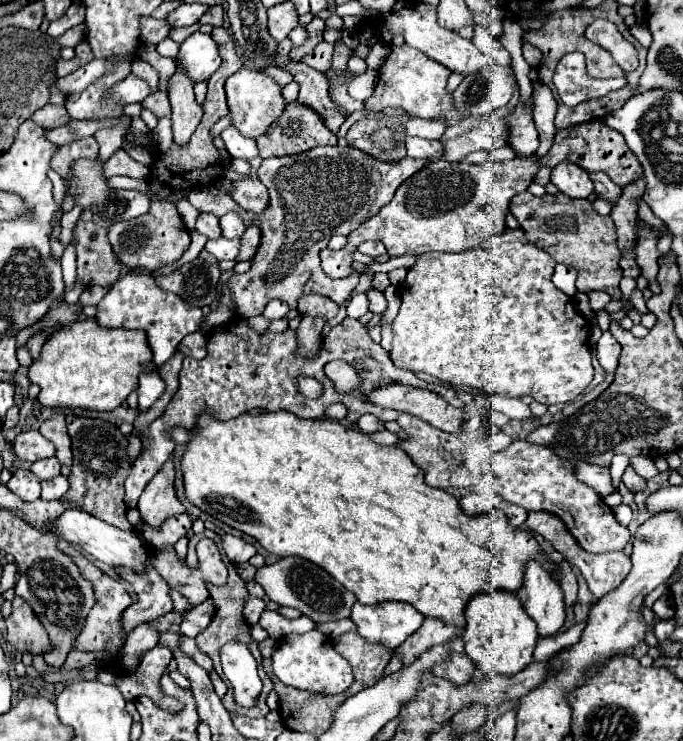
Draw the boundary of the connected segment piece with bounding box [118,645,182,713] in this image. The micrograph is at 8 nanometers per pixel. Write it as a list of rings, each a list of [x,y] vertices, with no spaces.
[[[156,645],[150,653],[142,657],[142,663],[136,669],[136,673],[122,671],[118,679],[118,689],[124,695],[124,699],[134,701],[138,695],[148,695],[162,709],[168,709],[172,713],[180,711],[182,709],[180,701],[172,697],[164,697],[160,693],[160,677],[166,671],[170,659],[172,659],[170,649],[164,645]]]

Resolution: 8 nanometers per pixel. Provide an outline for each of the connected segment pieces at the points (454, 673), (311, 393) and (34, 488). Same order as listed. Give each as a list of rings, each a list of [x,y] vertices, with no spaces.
[[[452,653],[452,657],[444,663],[438,663],[432,673],[436,677],[444,677],[448,681],[452,681],[454,685],[466,685],[470,681],[470,677],[474,675],[476,665],[472,665],[468,655],[462,653]]]
[[[300,377],[298,387],[300,387],[302,395],[306,395],[306,397],[318,397],[322,393],[322,385],[310,377]]]
[[[18,469],[6,485],[22,501],[36,501],[36,499],[40,499],[40,479],[32,471]]]

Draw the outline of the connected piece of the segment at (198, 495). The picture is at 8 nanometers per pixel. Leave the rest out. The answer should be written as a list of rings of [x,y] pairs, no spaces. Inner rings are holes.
[[[202,411],[196,419],[194,429],[190,431],[190,441],[186,443],[186,451],[180,459],[180,467],[182,467],[182,477],[184,477],[184,493],[192,505],[196,505],[204,513],[212,515],[214,519],[220,519],[224,525],[234,527],[234,529],[254,537],[260,543],[260,547],[264,547],[272,555],[302,557],[302,559],[316,563],[318,567],[326,569],[348,591],[352,591],[356,595],[356,599],[364,605],[374,605],[374,603],[390,601],[390,599],[392,601],[406,601],[406,603],[414,605],[424,617],[436,617],[436,619],[442,619],[444,623],[464,625],[464,607],[470,601],[470,597],[476,593],[482,593],[482,591],[498,591],[498,589],[518,591],[522,585],[526,561],[540,559],[540,561],[544,561],[546,569],[552,569],[552,573],[558,577],[556,565],[542,555],[536,539],[530,533],[508,525],[508,519],[504,513],[500,513],[498,509],[492,509],[492,513],[480,515],[480,517],[464,515],[458,501],[450,493],[446,493],[444,489],[434,489],[434,487],[426,485],[424,471],[418,469],[414,465],[414,461],[402,449],[378,445],[370,439],[370,435],[366,435],[358,429],[346,429],[340,421],[300,419],[288,411],[262,411],[256,415],[242,413],[236,419],[220,421],[214,417],[212,411]]]

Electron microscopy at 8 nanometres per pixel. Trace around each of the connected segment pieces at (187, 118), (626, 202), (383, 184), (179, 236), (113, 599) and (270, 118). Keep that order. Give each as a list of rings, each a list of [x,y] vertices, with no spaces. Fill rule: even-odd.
[[[176,69],[168,83],[168,95],[172,105],[172,131],[174,141],[184,145],[190,141],[192,133],[196,131],[202,119],[202,107],[194,99],[194,85],[184,77],[182,69]]]
[[[644,177],[628,183],[620,195],[620,199],[614,203],[614,209],[610,211],[610,217],[616,225],[616,233],[618,233],[618,249],[622,255],[628,255],[630,249],[634,247],[636,241],[636,217],[638,217],[638,199],[644,195],[646,189],[646,181]]]
[[[314,147],[290,157],[264,159],[258,169],[258,179],[268,187],[270,205],[262,215],[240,209],[224,191],[218,191],[218,187],[192,189],[188,201],[196,209],[216,217],[220,217],[220,211],[238,211],[246,225],[258,225],[262,229],[262,243],[252,259],[252,269],[230,279],[238,315],[256,317],[262,315],[270,299],[284,299],[296,307],[300,297],[320,293],[336,303],[344,303],[358,283],[358,273],[346,279],[330,279],[320,267],[320,251],[328,247],[333,235],[348,235],[360,223],[376,215],[392,201],[394,191],[426,165],[428,159],[420,161],[412,157],[380,161],[356,147]],[[310,251],[314,251],[316,265],[304,261],[310,257]]]
[[[154,199],[150,203],[150,209],[146,215],[132,219],[132,221],[122,221],[122,223],[112,225],[108,229],[108,239],[114,247],[114,251],[118,253],[120,261],[126,267],[130,267],[130,269],[146,267],[150,271],[156,271],[164,265],[176,263],[184,255],[184,251],[190,245],[190,231],[186,229],[180,213],[176,211],[176,205],[172,205],[168,201]],[[136,231],[142,231],[142,233],[136,235]]]
[[[58,539],[58,547],[60,547],[60,551],[68,553],[74,561],[78,561],[76,565],[80,567],[80,571],[84,573],[84,577],[92,583],[94,593],[96,593],[96,605],[94,605],[92,611],[88,613],[86,625],[84,625],[82,633],[76,637],[74,649],[78,649],[78,651],[108,651],[108,653],[116,659],[116,657],[118,657],[118,649],[120,649],[122,643],[124,643],[124,635],[120,633],[120,615],[122,615],[122,611],[132,603],[132,599],[128,597],[128,593],[124,591],[124,587],[122,587],[118,581],[114,581],[112,577],[104,575],[104,573],[102,573],[98,567],[94,567],[86,557],[82,557],[78,551],[74,551],[70,543],[66,543],[64,539]]]
[[[242,67],[236,71],[232,77],[226,81],[226,97],[228,97],[228,107],[230,107],[230,117],[234,121],[234,127],[250,139],[256,139],[258,135],[266,133],[266,129],[280,117],[280,113],[286,107],[286,101],[280,93],[280,85],[274,83],[264,71],[252,71]]]

